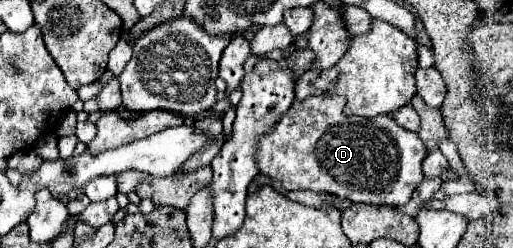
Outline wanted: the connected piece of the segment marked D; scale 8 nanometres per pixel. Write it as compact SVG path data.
M336 95L310 97L302 103L294 101L292 107L282 115L282 119L260 137L256 145L256 163L260 173L274 177L282 183L284 189L310 189L316 193L330 193L354 203L370 205L390 205L402 207L410 201L414 189L422 181L422 161L426 157L426 147L420 137L404 127L400 127L390 115L378 117L346 117L346 101Z

